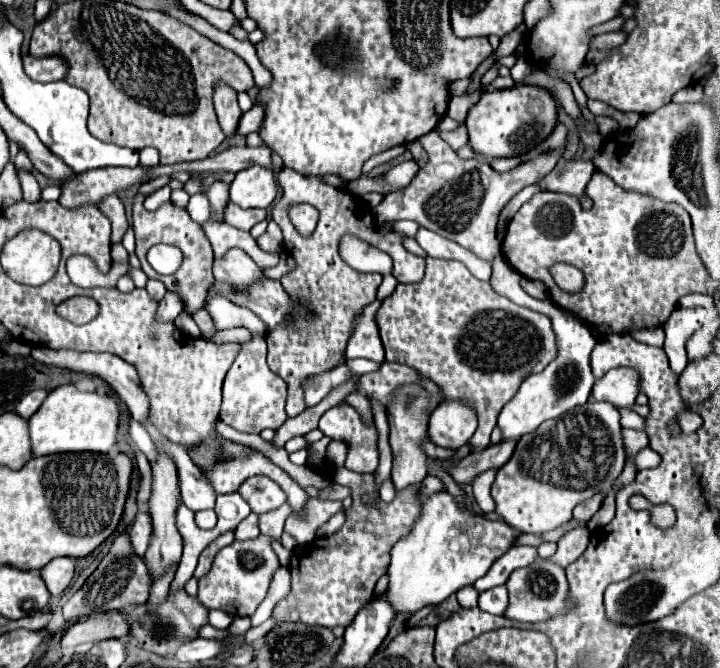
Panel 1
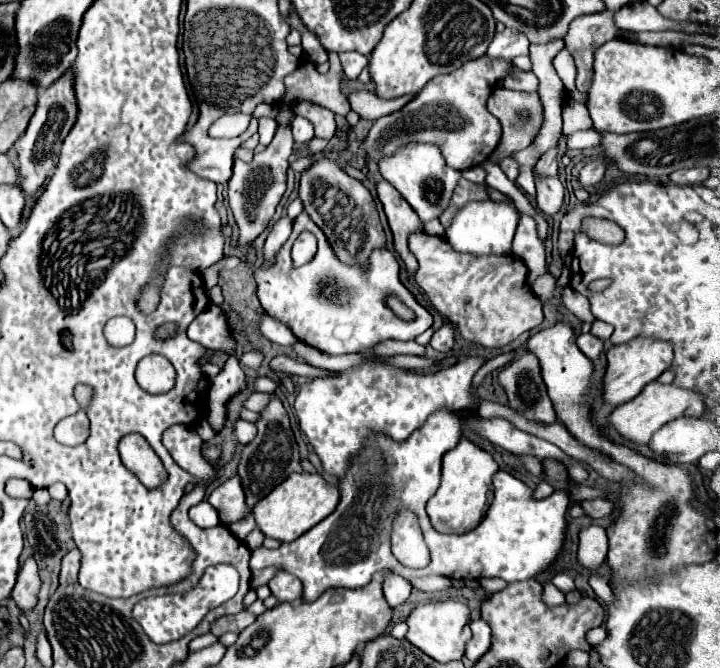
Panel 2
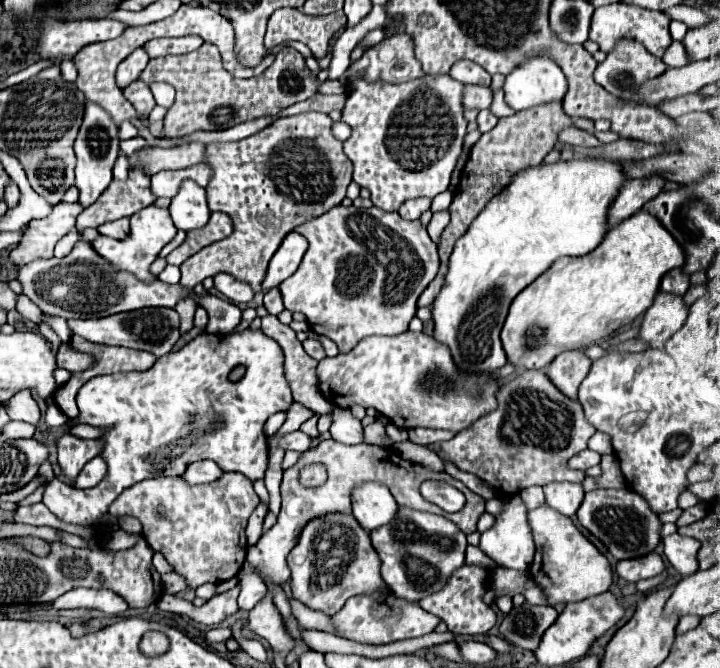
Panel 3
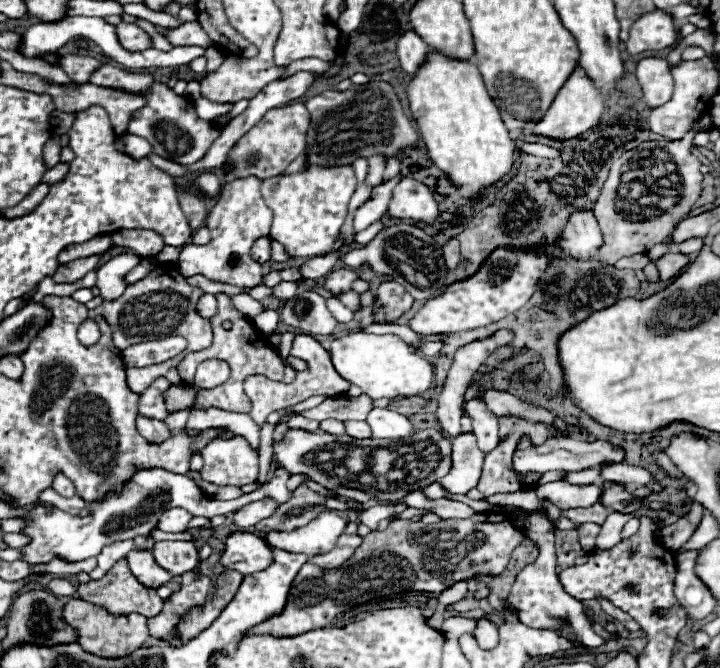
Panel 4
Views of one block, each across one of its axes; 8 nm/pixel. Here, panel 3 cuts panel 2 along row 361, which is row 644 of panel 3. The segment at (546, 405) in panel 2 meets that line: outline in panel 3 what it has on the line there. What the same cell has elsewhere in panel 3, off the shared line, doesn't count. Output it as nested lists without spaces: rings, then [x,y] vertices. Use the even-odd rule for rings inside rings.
[[[524,602],[512,608],[500,624],[500,634],[522,650],[534,650],[542,634],[556,622],[558,612],[550,606],[534,606]]]

